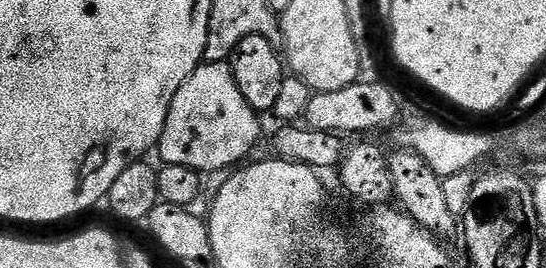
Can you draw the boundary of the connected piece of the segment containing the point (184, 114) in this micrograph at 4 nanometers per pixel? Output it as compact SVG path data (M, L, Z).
M202 62L195 73L183 81L175 93L175 101L171 101L159 144L160 162L183 165L198 173L228 172L250 158L248 155L261 135L261 123L257 119L260 119L258 112L247 105L247 97L243 97L243 93L239 93L239 85L235 85L232 66L228 62Z

